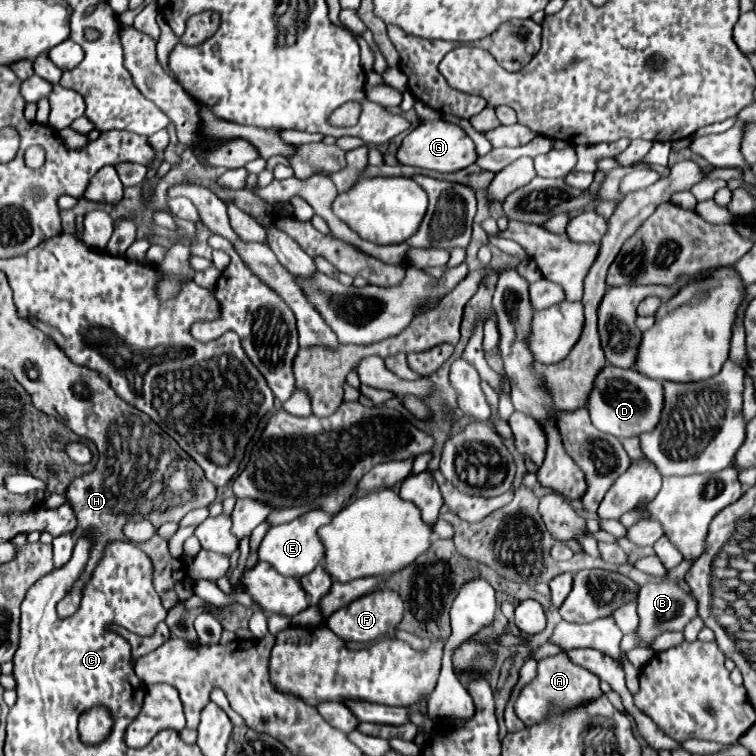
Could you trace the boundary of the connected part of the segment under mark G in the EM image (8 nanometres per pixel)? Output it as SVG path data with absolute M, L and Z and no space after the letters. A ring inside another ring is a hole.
M416 103L416 107L418 107L420 117L424 119L424 123L404 137L404 141L398 149L398 155L396 155L398 163L424 167L424 169L434 169L434 171L440 171L440 173L452 173L456 169L464 169L464 167L472 165L478 159L472 139L458 125L452 125L452 123L444 121L438 115L438 111L434 111L426 105Z

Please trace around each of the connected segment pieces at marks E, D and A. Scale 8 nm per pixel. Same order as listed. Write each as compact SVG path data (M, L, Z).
M316 509L316 511L308 511L306 515L290 521L290 523L270 527L258 547L258 559L270 563L278 573L282 573L286 577L294 577L294 579L304 577L324 559L324 547L316 535L316 531L318 531L318 527L330 523L330 519L332 517L328 517L328 513L322 513Z
M606 365L596 377L596 385L592 389L592 397L588 401L588 413L592 423L618 439L640 437L642 433L650 433L660 423L664 409L664 387L660 381L652 381L636 369L622 369L614 365Z
M560 653L560 655L538 661L538 675L530 685L526 685L522 689L514 709L516 709L516 715L526 725L536 725L536 723L540 723L540 719L546 719L550 703L556 705L556 709L568 709L568 707L580 705L588 699L596 699L598 695L602 695L600 679L594 673L590 673L588 669L572 663L566 653Z

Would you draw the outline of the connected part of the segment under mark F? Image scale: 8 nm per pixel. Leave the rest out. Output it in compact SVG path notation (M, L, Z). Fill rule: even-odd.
M380 589L374 591L370 595L358 597L356 601L352 601L352 605L338 609L336 613L332 613L332 617L328 617L326 625L332 633L336 633L340 639L344 641L358 641L358 643L372 643L378 641L380 637L384 637L386 633L394 631L396 625L402 619L402 601L400 595L392 589Z

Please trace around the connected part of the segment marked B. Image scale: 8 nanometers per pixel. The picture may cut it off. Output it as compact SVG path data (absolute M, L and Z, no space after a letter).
M692 559L682 561L680 565L676 565L674 569L670 569L664 577L664 581L660 583L646 583L644 587L640 587L638 593L638 609L640 609L640 637L642 637L642 647L646 647L658 633L662 631L684 631L684 627L698 617L698 601L686 593L682 589L682 581L686 579L686 573L692 567Z

